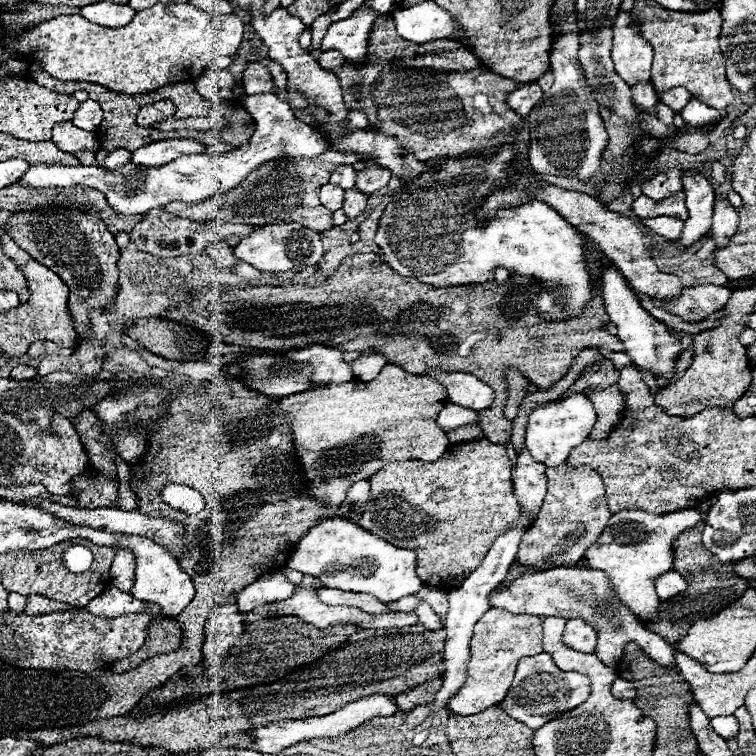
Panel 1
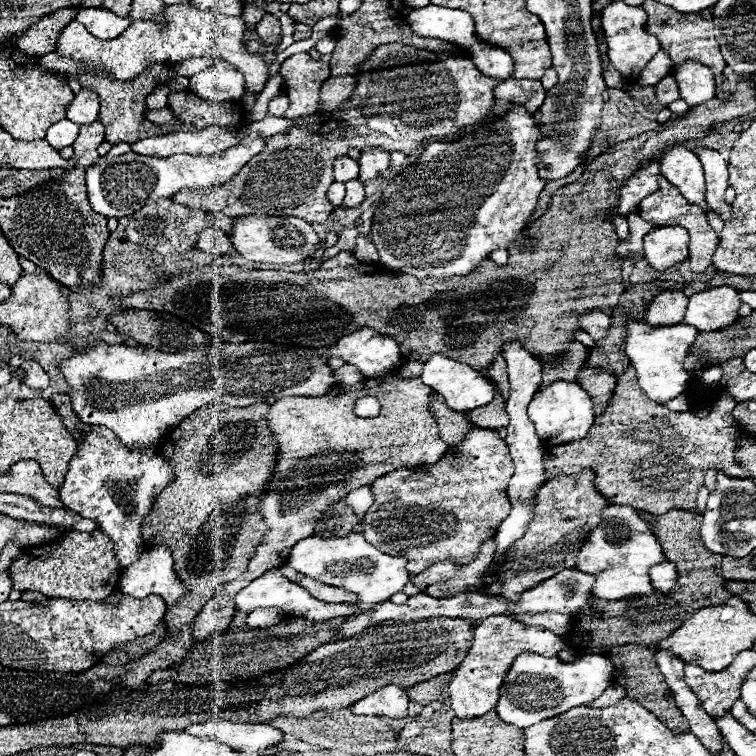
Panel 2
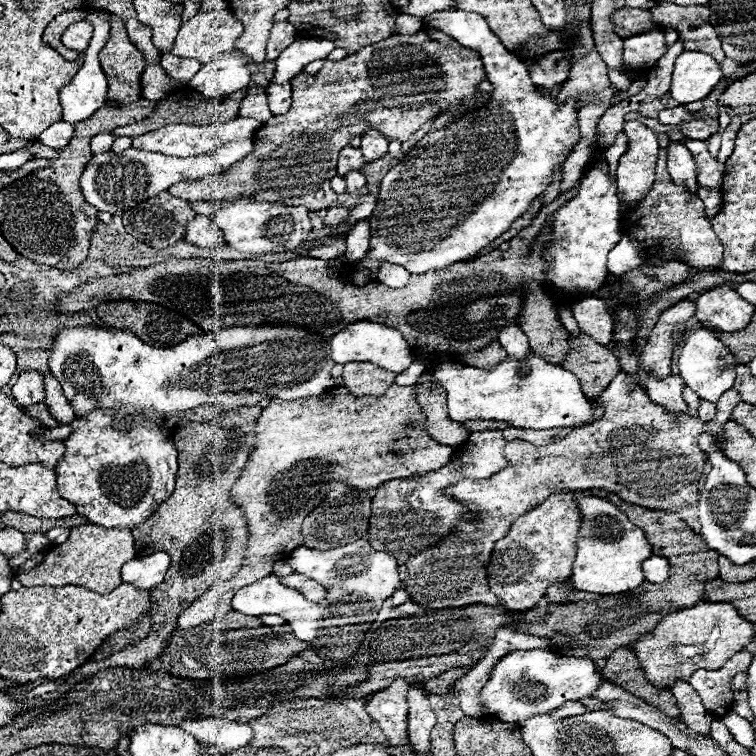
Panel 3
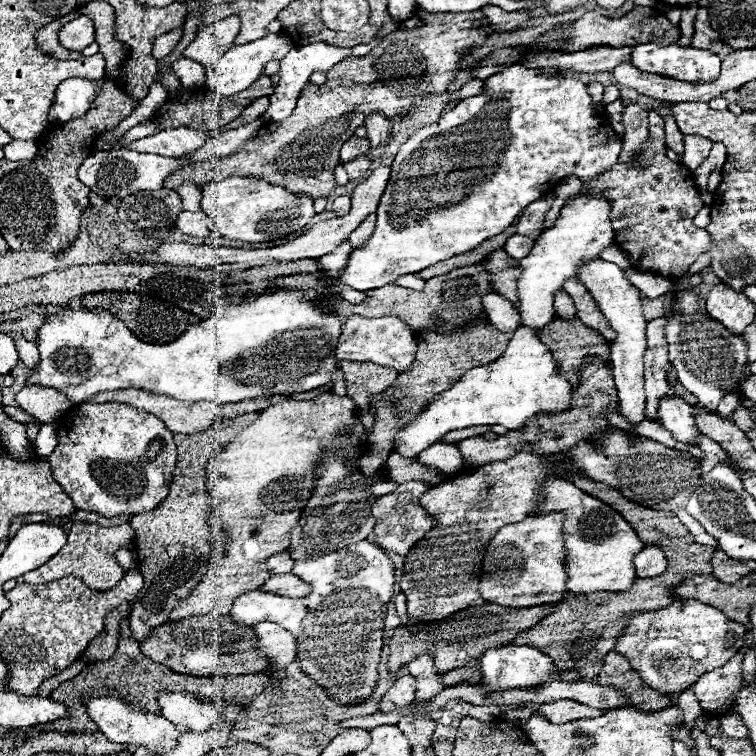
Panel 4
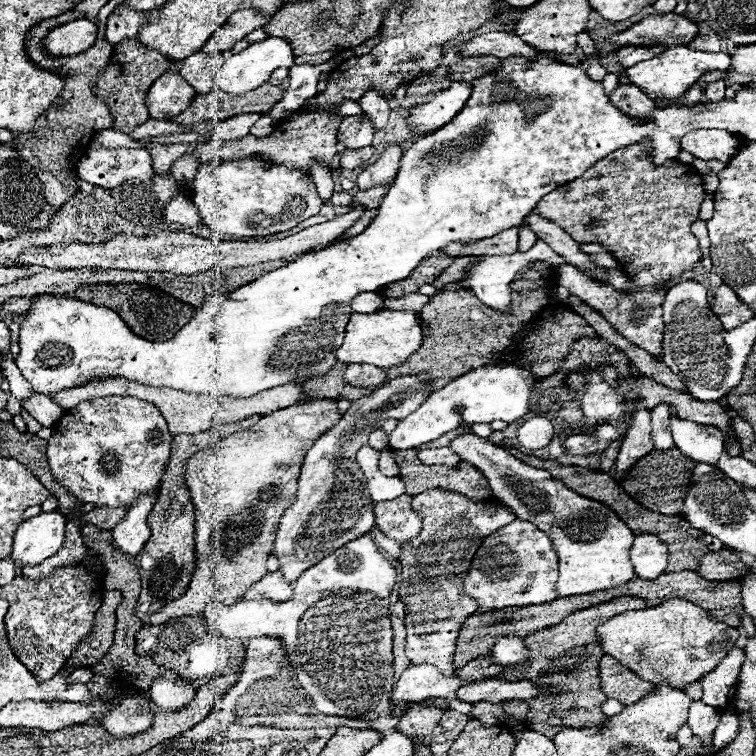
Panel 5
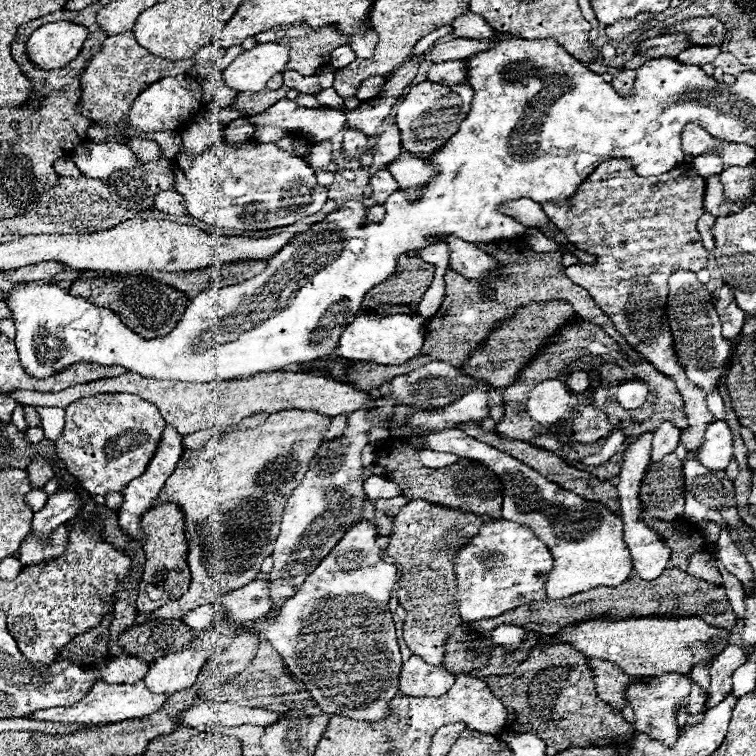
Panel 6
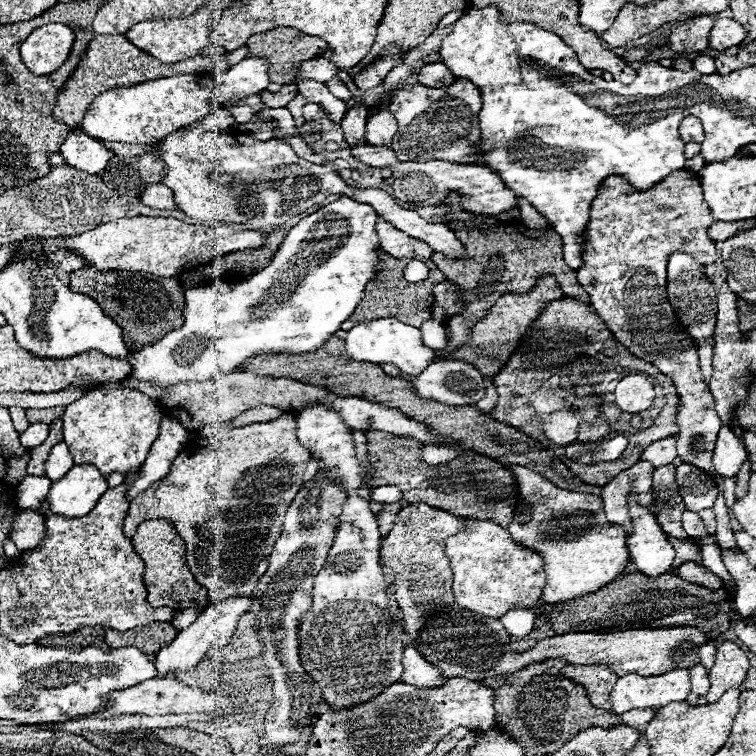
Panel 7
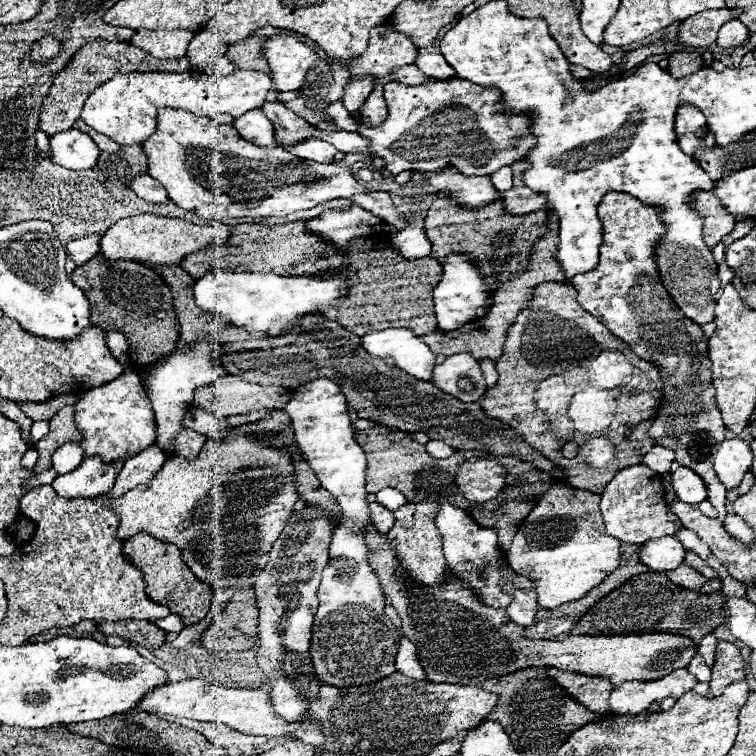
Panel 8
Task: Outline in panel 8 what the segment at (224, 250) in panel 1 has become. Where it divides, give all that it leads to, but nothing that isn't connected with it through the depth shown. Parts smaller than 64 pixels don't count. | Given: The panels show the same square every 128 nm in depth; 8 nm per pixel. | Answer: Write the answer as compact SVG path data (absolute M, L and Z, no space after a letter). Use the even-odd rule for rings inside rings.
M148 174L136 176L136 178L130 182L130 188L138 194L138 198L142 198L142 200L146 200L146 202L152 202L152 204L168 202L166 190L160 186L160 182L156 182L154 178L150 178Z

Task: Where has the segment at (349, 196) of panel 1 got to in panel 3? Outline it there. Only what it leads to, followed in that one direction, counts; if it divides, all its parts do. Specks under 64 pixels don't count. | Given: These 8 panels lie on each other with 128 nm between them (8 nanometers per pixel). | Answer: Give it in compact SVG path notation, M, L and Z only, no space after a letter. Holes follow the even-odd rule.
M352 170L346 176L346 184L348 184L348 192L350 194L362 194L364 186L366 186L366 176L362 170Z

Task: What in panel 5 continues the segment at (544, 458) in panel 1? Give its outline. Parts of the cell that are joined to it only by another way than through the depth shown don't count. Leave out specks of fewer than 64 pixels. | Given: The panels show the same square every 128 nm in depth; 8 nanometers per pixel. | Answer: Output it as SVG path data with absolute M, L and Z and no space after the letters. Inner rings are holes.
M512 364L476 368L452 380L442 390L434 392L428 398L428 402L420 406L420 410L412 412L408 418L398 422L396 430L390 434L390 448L392 450L416 448L464 424L490 424L494 420L504 420L508 424L516 422L528 412L530 394L536 382L538 378L532 378L530 374L526 374L524 368L518 368Z

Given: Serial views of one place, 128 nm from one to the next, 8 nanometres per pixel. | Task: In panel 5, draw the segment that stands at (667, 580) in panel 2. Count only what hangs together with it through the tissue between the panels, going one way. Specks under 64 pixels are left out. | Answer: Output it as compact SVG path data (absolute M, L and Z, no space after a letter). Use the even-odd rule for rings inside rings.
M634 532L634 544L630 548L630 558L638 578L654 580L664 574L668 564L668 550L654 534Z

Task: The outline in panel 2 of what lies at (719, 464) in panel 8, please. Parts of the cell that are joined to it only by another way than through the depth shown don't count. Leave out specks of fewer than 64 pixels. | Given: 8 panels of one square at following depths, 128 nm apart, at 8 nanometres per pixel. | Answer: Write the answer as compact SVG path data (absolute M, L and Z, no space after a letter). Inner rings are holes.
M630 320L628 322L628 336L626 336L626 354L630 356L632 366L638 372L638 382L644 394L658 404L666 404L680 396L690 382L690 374L682 368L682 358L696 340L699 331L694 326L680 324L680 326L666 326L666 328L650 328L644 320Z

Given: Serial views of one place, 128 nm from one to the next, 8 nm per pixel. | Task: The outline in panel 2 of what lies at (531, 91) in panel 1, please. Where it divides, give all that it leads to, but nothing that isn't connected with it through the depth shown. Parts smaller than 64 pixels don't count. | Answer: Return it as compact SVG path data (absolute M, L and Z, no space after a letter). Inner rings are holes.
M510 78L510 80L500 82L496 86L494 96L500 100L508 100L508 102L520 102L530 112L536 112L546 98L546 90L542 88L540 80L514 80L514 78Z

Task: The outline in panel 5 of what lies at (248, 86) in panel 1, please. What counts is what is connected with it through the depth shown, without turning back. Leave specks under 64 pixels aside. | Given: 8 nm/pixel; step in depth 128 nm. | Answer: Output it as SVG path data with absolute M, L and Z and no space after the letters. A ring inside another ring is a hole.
M238 10L228 18L228 22L218 28L208 44L204 46L204 52L226 52L230 50L238 40L246 38L256 28L262 28L274 18L274 14L260 14L256 10ZM74 20L74 22L62 24L58 28L52 28L44 36L42 46L54 58L74 56L74 54L86 52L94 44L96 32L98 32L98 26L94 22Z

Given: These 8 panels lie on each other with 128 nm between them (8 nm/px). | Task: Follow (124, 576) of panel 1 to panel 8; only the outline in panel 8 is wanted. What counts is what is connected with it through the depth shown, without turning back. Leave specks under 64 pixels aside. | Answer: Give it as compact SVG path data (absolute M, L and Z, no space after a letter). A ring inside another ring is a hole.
M124 372L120 378L88 390L78 402L76 402L76 426L82 432L82 440L78 442L84 448L84 456L102 456L104 462L114 462L114 460L124 460L126 454L138 454L154 444L156 438L156 424L154 424L154 412L152 412L152 402L146 396L142 382L136 372Z

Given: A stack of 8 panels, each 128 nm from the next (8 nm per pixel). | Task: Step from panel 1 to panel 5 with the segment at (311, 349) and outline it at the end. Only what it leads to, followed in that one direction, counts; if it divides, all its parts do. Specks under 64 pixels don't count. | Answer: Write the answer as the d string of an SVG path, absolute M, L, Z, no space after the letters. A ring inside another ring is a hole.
M350 364L346 370L346 382L356 388L368 388L368 386L380 386L384 384L384 372L372 364Z

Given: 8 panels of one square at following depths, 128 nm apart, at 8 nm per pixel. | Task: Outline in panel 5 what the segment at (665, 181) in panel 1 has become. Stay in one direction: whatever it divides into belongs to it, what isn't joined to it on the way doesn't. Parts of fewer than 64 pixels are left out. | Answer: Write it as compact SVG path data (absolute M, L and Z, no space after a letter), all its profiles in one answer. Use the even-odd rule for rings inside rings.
M618 84L610 100L626 116L632 116L632 118L648 118L648 114L654 108L654 102L644 92L640 92L634 84Z

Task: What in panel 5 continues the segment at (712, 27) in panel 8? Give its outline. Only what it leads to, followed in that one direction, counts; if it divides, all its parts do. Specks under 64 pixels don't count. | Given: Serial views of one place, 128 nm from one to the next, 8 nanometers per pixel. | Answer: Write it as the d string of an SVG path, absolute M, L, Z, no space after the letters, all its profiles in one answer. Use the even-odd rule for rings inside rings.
M622 46L616 56L620 58L620 64L624 68L630 68L638 62L644 62L644 58L654 58L656 54L662 54L666 46Z

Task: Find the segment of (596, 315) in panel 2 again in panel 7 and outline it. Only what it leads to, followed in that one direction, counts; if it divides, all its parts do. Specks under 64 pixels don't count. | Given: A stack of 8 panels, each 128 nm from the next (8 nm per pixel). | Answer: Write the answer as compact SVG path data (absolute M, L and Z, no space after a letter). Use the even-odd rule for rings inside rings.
M690 170L674 172L646 192L634 190L620 176L608 176L592 202L590 222L584 234L584 266L576 274L590 298L590 306L616 340L634 356L654 364L674 382L680 398L680 410L676 414L676 424L680 428L676 434L678 456L684 464L692 464L714 478L718 486L718 498L712 506L718 520L716 540L724 548L734 548L736 540L728 506L722 496L722 478L712 470L716 430L720 430L722 422L714 410L714 398L700 370L698 344L690 334L682 332L682 326L672 326L676 314L666 298L666 262L674 250L692 254L706 266L716 260L716 242L708 236L708 228L714 222L716 218L712 218L712 212L704 202L698 174Z

